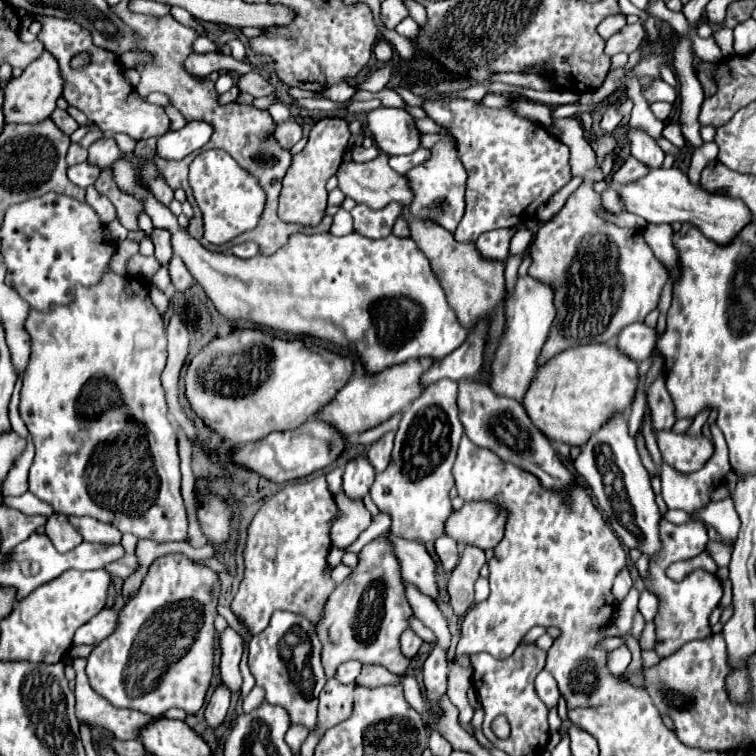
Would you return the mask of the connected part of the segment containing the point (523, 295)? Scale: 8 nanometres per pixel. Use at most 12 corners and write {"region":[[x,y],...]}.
{"region":[[531,276],[507,294],[489,386],[521,402],[553,322],[553,290]]}

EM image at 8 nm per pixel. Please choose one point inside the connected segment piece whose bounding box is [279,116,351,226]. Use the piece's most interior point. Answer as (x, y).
(303, 200)

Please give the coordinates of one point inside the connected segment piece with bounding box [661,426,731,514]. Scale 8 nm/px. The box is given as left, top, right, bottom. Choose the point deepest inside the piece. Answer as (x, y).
(690, 492)

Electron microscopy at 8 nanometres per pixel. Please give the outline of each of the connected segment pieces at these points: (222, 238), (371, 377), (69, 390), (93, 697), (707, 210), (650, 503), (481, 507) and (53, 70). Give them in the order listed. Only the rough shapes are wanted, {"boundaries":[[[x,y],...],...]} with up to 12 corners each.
{"boundaries":[[[225,150],[201,152],[189,184],[207,242],[257,226],[265,194]],[[435,360],[357,374],[319,418],[343,436],[379,426],[423,394]],[[113,272],[29,310],[29,492],[185,540],[163,316]],[[85,658],[77,672],[77,718],[101,726],[119,740],[135,740],[151,718],[117,708],[99,696],[87,676]],[[679,168],[619,190],[649,224],[689,222],[729,246],[753,222],[741,198],[709,192]],[[625,416],[575,470],[627,548],[663,550],[661,514]],[[465,502],[445,530],[457,542],[495,548],[507,512]],[[43,52],[3,86],[5,124],[39,124],[61,96],[57,60]]]}

